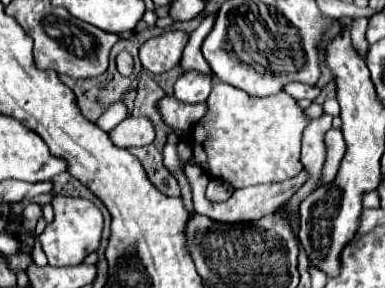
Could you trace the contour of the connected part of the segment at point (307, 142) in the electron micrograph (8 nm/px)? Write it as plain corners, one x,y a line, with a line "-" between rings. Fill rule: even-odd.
322,114
320,118
314,118
310,122
310,126
304,130
304,138
302,138
302,164
304,168
310,172
308,182
288,200
288,210
296,212
300,202
314,190
314,186
318,186
316,182
320,180
320,170
326,158
326,150
324,150
324,134
332,128
332,116
330,114

